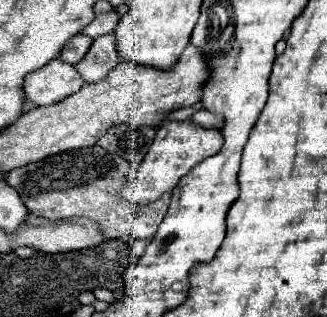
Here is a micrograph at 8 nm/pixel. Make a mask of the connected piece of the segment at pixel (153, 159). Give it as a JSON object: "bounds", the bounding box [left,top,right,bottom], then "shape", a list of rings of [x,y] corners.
{"bounds":[122,120,222,204],"shape":[[[190,120],[184,122],[164,122],[154,136],[154,142],[144,156],[144,160],[138,164],[136,178],[122,188],[122,196],[128,202],[134,204],[152,204],[156,202],[164,192],[170,192],[176,188],[182,176],[186,176],[198,162],[202,162],[208,156],[214,156],[222,148],[222,134],[216,128],[202,128],[196,126]]]}

